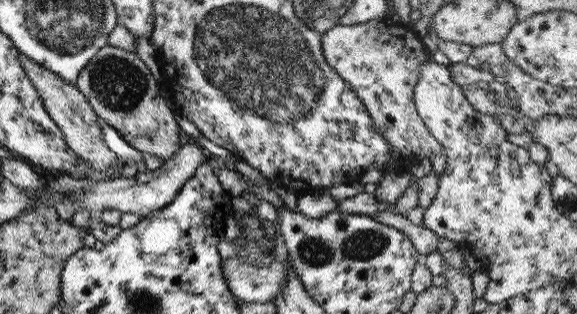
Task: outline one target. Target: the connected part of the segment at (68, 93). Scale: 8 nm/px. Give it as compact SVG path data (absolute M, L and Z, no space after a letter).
M18 53L18 62L20 62L26 78L30 80L30 84L36 90L39 98L42 99L44 111L46 111L50 120L61 131L69 149L89 164L89 171L85 174L85 177L75 182L54 182L54 191L56 193L66 193L66 191L74 193L80 189L86 189L88 185L94 185L94 183L100 183L102 180L115 178L117 176L115 170L119 168L119 160L104 144L97 117L87 103L87 99L74 86L62 82L56 74L50 73L38 64L32 63L22 53Z

